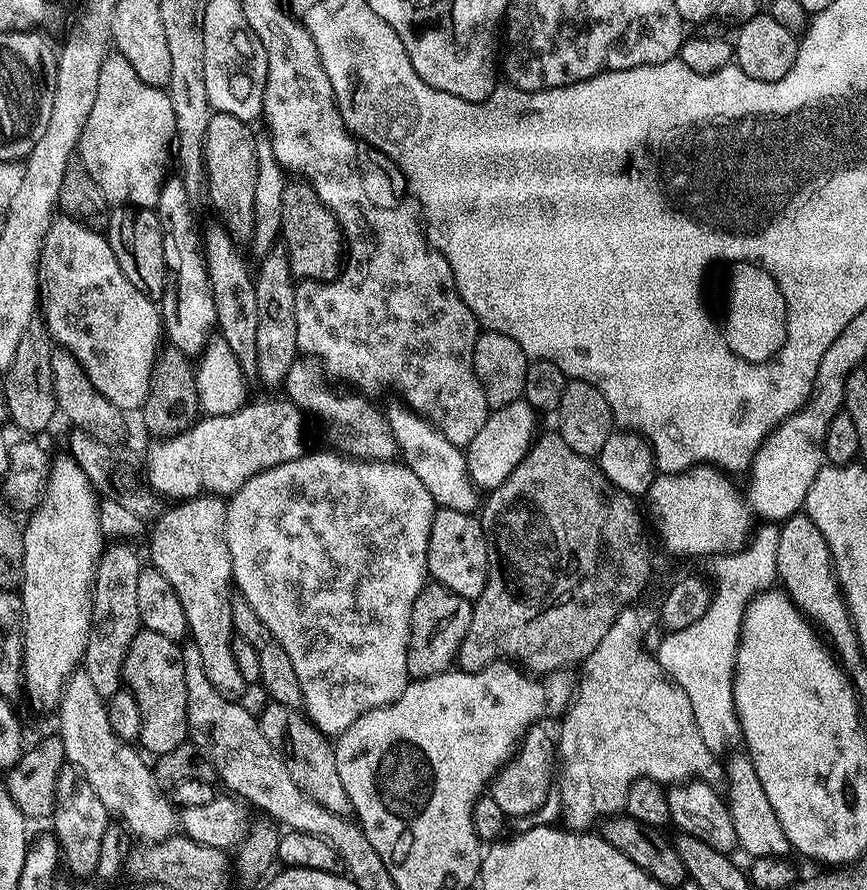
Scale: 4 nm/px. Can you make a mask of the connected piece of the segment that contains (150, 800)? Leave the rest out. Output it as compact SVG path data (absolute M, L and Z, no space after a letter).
M84 671L73 672L64 684L64 690L60 693L59 712L58 739L64 743L64 759L69 765L79 768L86 782L94 786L94 794L102 798L102 806L118 817L135 839L137 836L137 841L155 842L173 835L178 828L177 809L167 799L160 800L162 796L157 789L153 769L149 762L147 764L143 760L145 757L129 741L120 740L110 730L105 697L94 690Z

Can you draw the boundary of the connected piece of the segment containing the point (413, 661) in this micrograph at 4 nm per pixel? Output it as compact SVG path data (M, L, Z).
M435 582L425 583L418 598L414 598L414 606L410 614L406 666L412 680L425 680L437 676L449 671L457 663L462 638L466 638L466 630L470 630L472 606L473 601L454 594L454 590L446 586Z

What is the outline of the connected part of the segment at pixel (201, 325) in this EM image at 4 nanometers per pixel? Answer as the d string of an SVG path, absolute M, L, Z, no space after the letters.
M172 174L164 182L154 211L162 226L162 246L168 267L168 285L164 288L162 301L162 332L171 347L182 350L182 354L186 354L189 358L196 358L203 353L204 348L213 339L217 326L214 294L210 290L208 267L204 261L202 228L201 225L196 225L196 212L192 209L192 204L194 204L194 197L186 190L184 181L180 179L179 175Z

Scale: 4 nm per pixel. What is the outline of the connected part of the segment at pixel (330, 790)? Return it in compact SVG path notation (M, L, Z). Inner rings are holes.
M271 702L265 705L264 713L258 716L260 729L272 744L278 746L290 778L294 778L296 785L314 802L318 802L318 806L326 806L330 814L351 817L352 803L346 794L346 786L342 786L342 777L338 774L333 741L318 731L303 711Z

